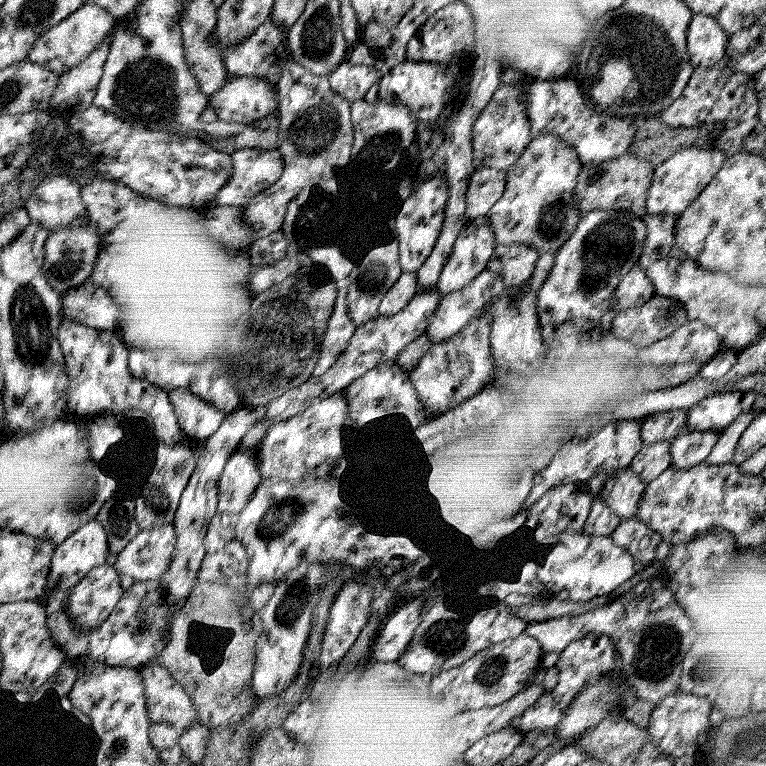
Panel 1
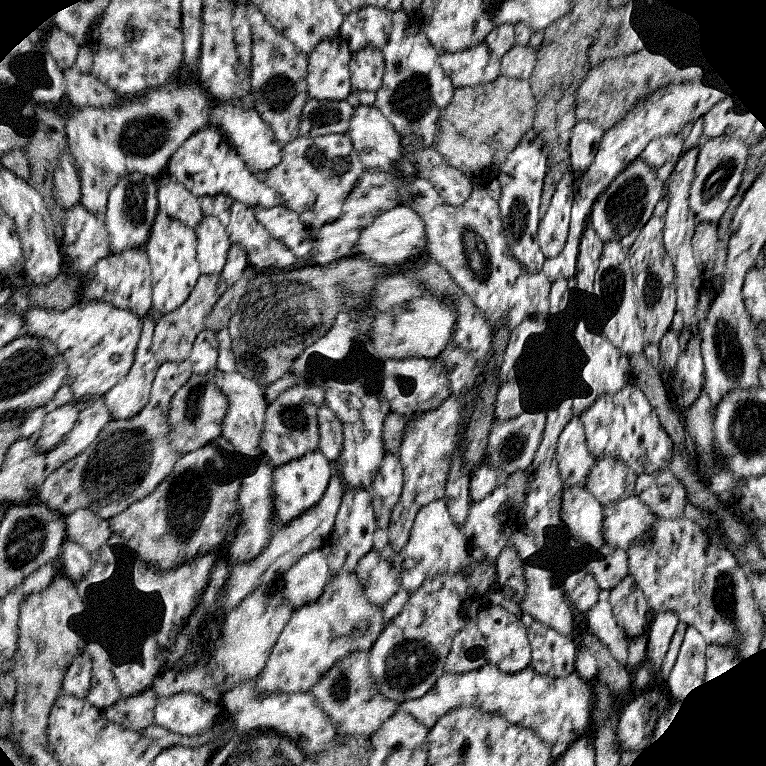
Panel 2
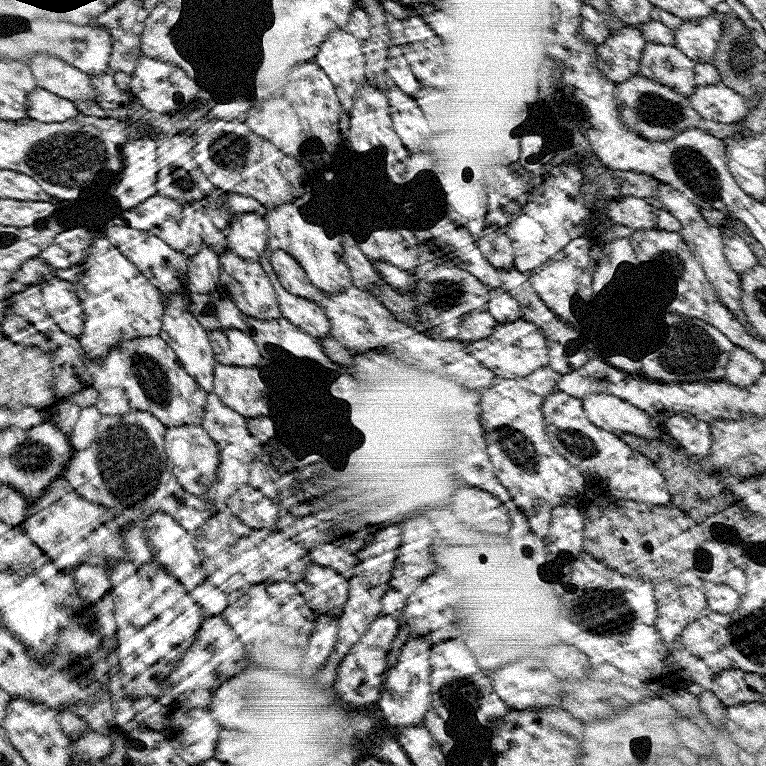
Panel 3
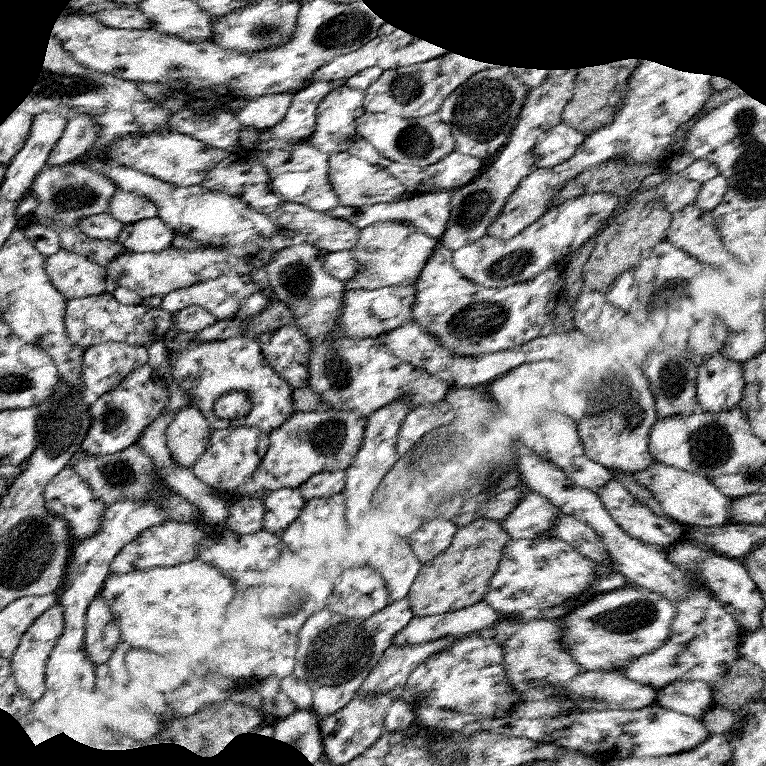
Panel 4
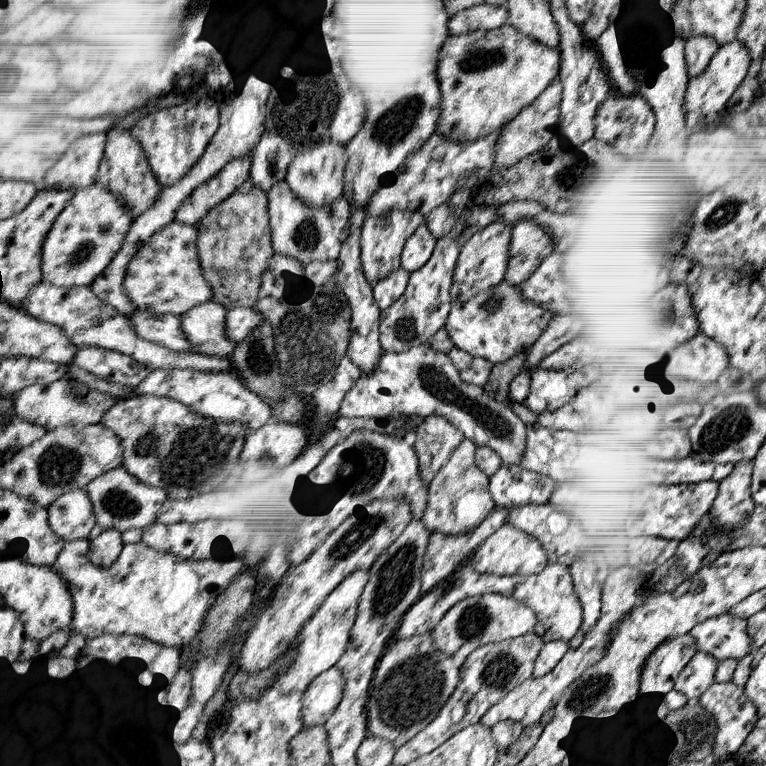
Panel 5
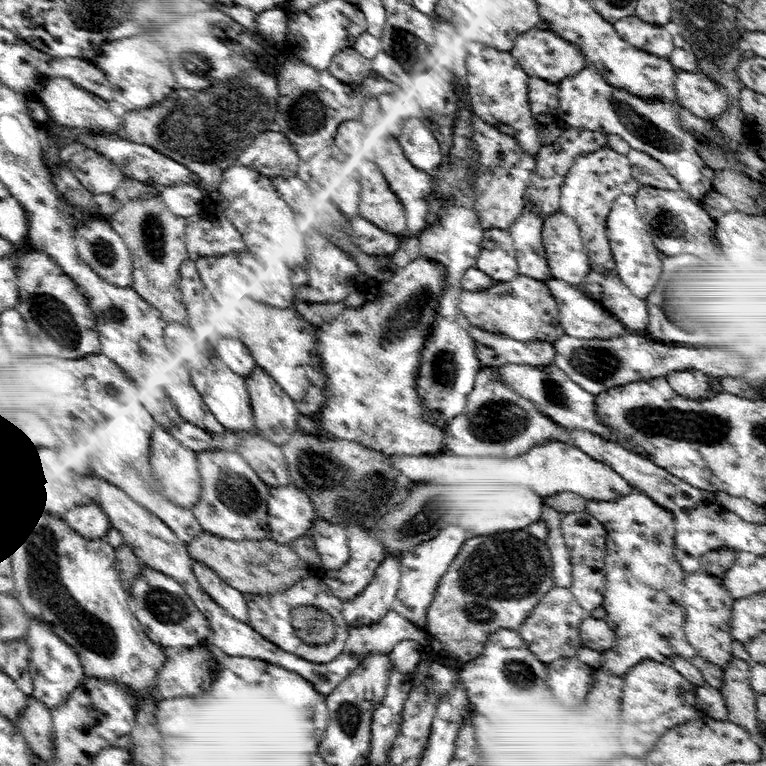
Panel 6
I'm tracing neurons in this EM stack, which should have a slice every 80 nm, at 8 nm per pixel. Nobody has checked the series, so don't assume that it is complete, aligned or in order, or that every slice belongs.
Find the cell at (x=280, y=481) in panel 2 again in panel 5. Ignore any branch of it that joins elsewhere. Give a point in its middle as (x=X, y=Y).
(x=419, y=250)

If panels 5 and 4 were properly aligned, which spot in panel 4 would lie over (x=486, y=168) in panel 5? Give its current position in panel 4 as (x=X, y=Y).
(x=199, y=537)

